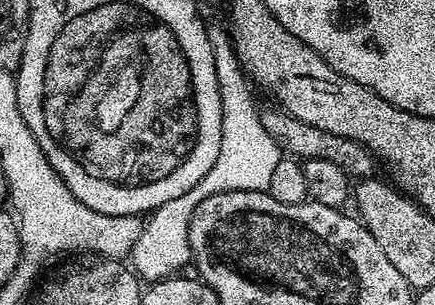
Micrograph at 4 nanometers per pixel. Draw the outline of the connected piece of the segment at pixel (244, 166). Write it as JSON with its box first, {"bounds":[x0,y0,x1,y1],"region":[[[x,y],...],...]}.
{"bounds":[129,25,281,283],"region":[[[211,25],[207,27],[207,36],[209,45],[213,49],[217,85],[223,98],[221,150],[217,153],[217,161],[213,163],[209,173],[193,190],[159,206],[144,222],[144,227],[138,235],[129,259],[135,273],[142,280],[151,283],[176,274],[179,267],[190,262],[191,247],[188,245],[188,226],[197,205],[205,197],[215,196],[221,191],[265,191],[274,167],[281,158],[279,146],[275,144],[273,137],[269,137],[269,133],[265,133],[261,125],[260,108],[255,107],[251,101],[251,93],[247,89],[249,81],[241,68],[228,32]]]}

